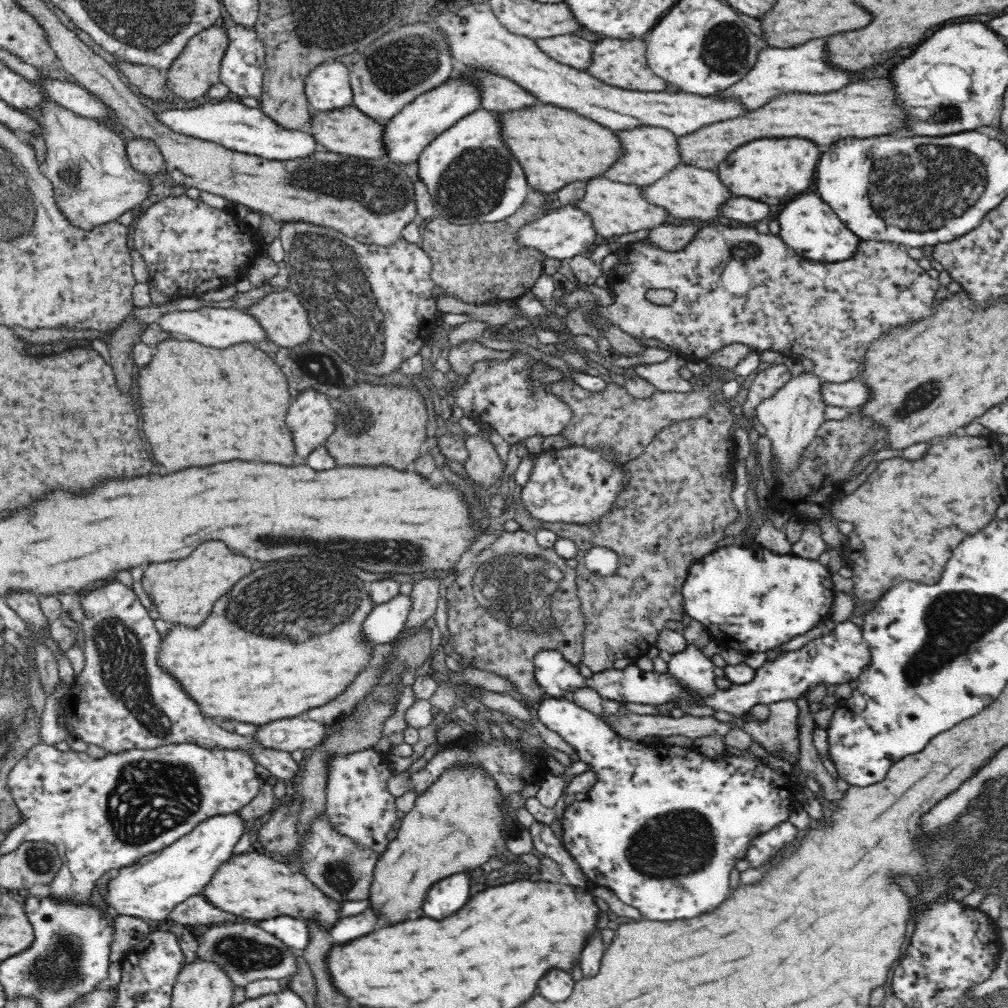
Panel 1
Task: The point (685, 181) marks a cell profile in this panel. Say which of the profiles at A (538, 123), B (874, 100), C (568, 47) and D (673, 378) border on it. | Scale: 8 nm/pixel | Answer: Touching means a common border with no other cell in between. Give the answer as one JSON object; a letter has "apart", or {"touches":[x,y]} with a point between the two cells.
{"A":"apart","B":{"touches":[700,167]},"C":"apart","D":"apart"}

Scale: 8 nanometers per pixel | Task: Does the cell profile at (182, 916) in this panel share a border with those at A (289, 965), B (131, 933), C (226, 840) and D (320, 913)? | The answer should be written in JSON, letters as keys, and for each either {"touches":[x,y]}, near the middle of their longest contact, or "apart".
{"A":{"touches":[240,923]},"B":"apart","C":{"touches":[181,902]},"D":{"touches":[227,912]}}

